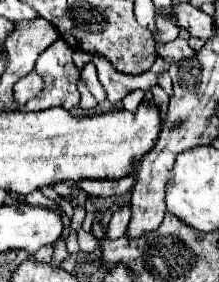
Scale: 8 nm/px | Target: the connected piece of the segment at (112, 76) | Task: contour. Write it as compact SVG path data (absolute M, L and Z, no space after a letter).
M94 56L92 60L98 68L98 80L102 84L102 88L106 90L106 96L110 102L120 102L128 90L150 90L152 84L156 84L158 80L158 74L162 74L166 71L166 62L162 58L156 58L156 62L152 64L152 70L148 70L148 74L138 74L138 76L128 76L128 74L122 74L118 72L108 60L100 58L100 56Z

